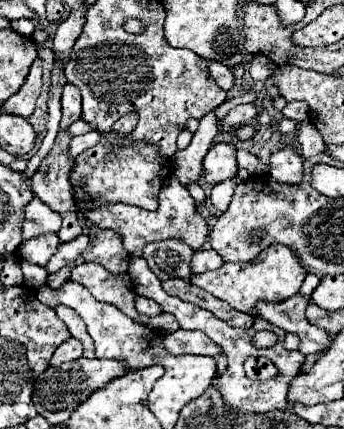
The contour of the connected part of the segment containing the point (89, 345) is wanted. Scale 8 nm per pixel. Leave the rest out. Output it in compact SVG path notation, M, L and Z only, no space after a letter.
M61 304L55 306L55 312L57 312L57 316L61 316L61 320L65 322L65 326L69 328L71 336L73 336L73 338L79 338L79 342L83 344L83 348L85 348L85 354L83 354L83 356L85 356L85 358L95 358L93 340L91 340L91 336L87 334L87 328L85 328L81 316L75 314L71 308L61 306Z

